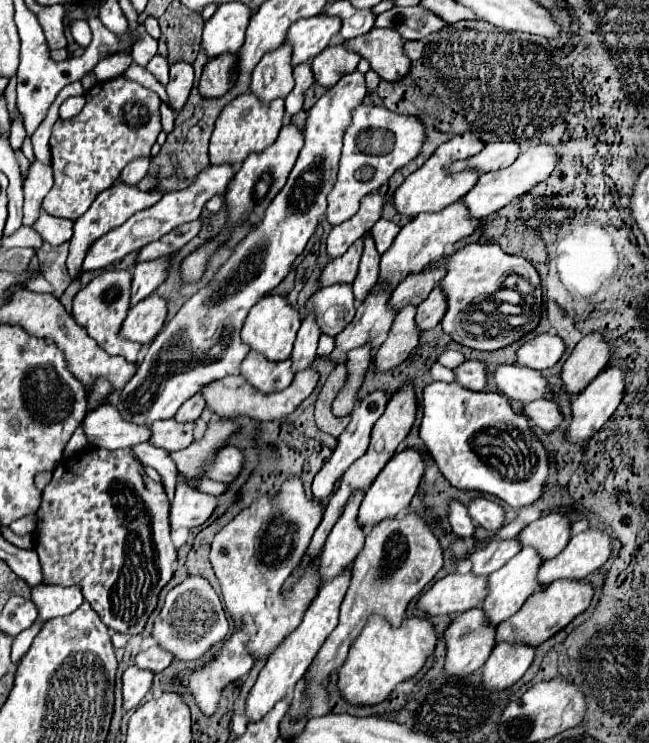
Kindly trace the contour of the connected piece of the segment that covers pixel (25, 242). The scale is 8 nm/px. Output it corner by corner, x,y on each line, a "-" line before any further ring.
21,226
21,230
15,232
15,236
1,240
1,248
39,248
41,244
41,236
29,226

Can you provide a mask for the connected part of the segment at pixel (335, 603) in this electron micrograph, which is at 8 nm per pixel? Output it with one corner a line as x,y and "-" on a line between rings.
343,572
339,574
335,580
329,580
327,584
323,584
315,596
315,600
311,602
311,606
307,608
301,624
287,636
287,640
269,656
267,664
263,666
255,686
249,692
249,698
245,702
245,716
249,722
257,722
261,720
279,700
291,696
291,692
295,690
295,684
305,676
311,660
315,658
315,654
319,652
319,648
323,646
323,642
327,640
327,636
335,630
337,626
337,616
339,616
339,606
341,600
345,596
347,584
349,584
349,574
351,572

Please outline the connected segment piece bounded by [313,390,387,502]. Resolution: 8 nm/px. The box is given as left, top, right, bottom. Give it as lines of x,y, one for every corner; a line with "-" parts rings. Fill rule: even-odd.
381,390
369,394
361,404
357,404
357,408
353,410
353,418
351,418
349,426
347,426
347,428
343,430
343,434
339,436
339,444
337,444
337,448
333,450
333,456
331,456
329,462
317,472
317,476
315,476
315,480
313,480
313,500
315,500
315,502
323,502
325,498
329,498
331,492
333,492
335,482
345,474
345,470
347,470
357,458
361,458
361,456
365,454
367,444
369,444
369,434
371,434
371,430
373,430
373,424
379,420
379,416
383,414
385,406
387,406
387,396
385,396

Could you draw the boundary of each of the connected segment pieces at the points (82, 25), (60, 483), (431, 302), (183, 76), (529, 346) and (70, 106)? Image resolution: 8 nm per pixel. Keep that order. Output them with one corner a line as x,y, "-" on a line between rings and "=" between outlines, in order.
71,20
67,26
69,26
69,30
79,46
85,48
91,42
91,28
89,28
87,20
=
91,448
87,452
83,452
83,456
79,460
69,460
65,466
57,466
53,470
53,478
47,484
47,488
43,490
43,498
41,498
41,508
37,510
37,554
41,560
41,568
43,568
43,582
51,582
51,584
61,584
61,586
81,586
85,600
91,604
91,608
99,614
99,618
115,632
123,632
123,634
139,634
149,618
149,614
153,612
153,608
157,606
157,598
161,588
171,580
173,576
173,564
177,560
177,550
171,542
171,530
169,530
169,500
167,494
163,490
163,486
159,482
153,482
147,474
145,474
145,466
127,450
119,450
119,452
109,452
105,448
=
435,288
427,300
423,300
417,306
417,316
415,316
415,326
417,330
431,330
439,324
439,320
443,318
447,304
443,300
443,292
439,288
=
177,62
171,66
171,78
167,84
167,96
173,112
181,112
193,86
193,66
=
539,334
533,340
525,342
517,352
517,364
533,368
533,370
545,370
551,368
563,354
565,344
555,334
=
73,96
73,98
67,98
63,104
61,104
61,118
73,118
77,116
81,110
83,110
83,104
85,104
85,96

